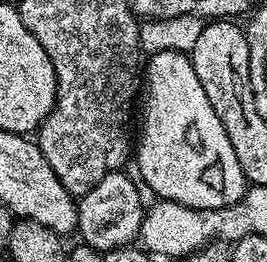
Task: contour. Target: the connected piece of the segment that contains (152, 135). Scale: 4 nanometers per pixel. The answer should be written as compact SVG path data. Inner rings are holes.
M184 51L152 52L143 67L143 99L144 95L145 112L139 115L141 136L135 139L135 165L154 196L166 203L182 203L195 209L219 209L238 203L247 190L245 174L239 169L231 141L227 141L223 121L219 121L211 101L207 101L207 93L203 93L192 58Z

